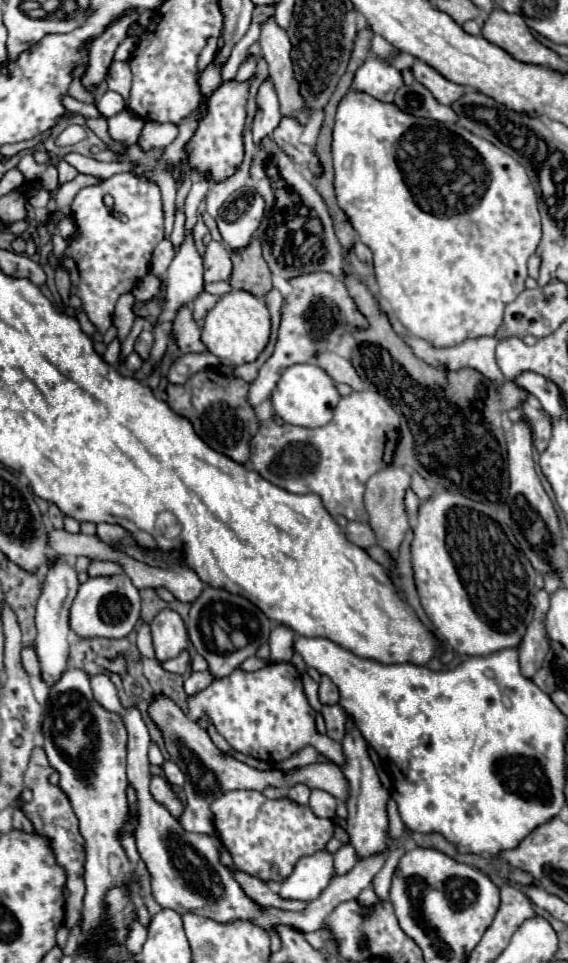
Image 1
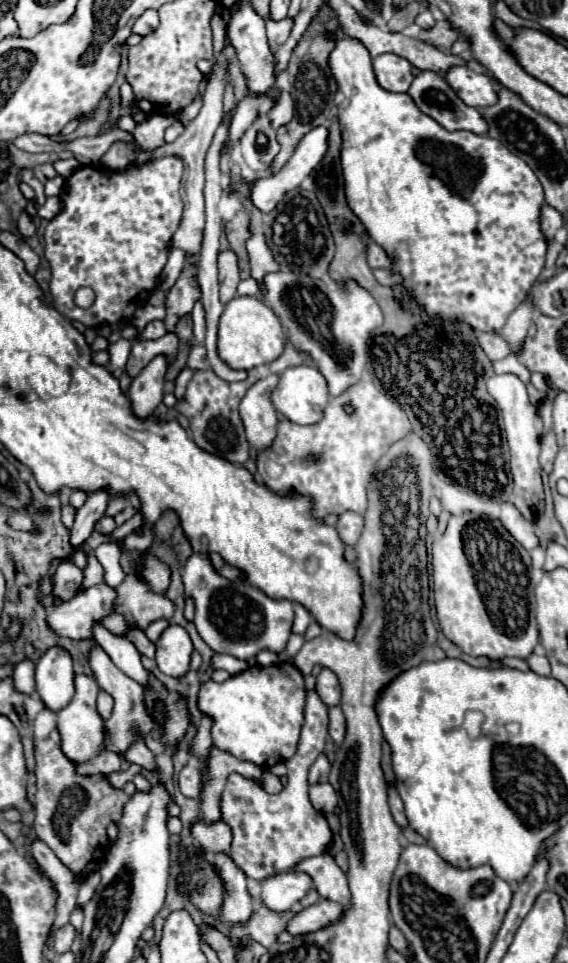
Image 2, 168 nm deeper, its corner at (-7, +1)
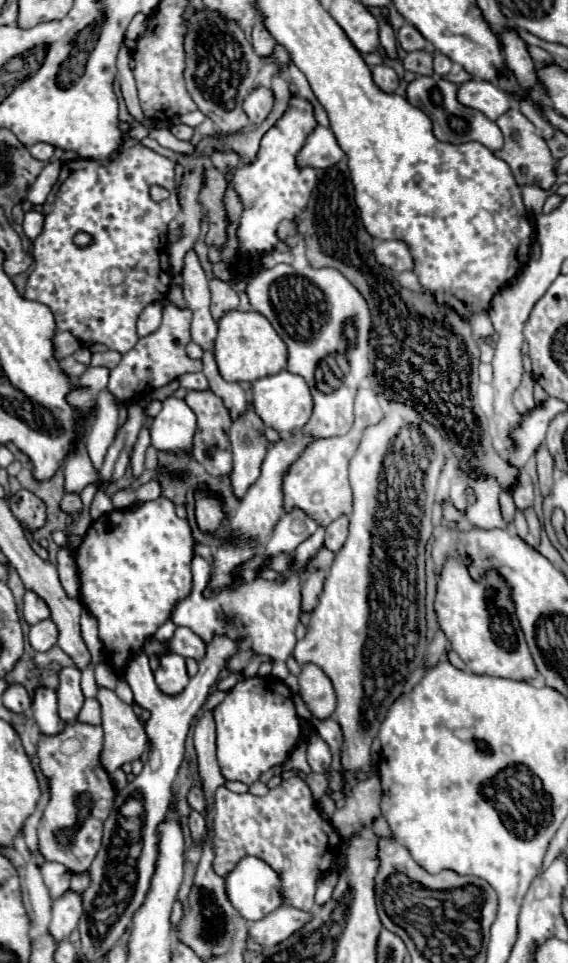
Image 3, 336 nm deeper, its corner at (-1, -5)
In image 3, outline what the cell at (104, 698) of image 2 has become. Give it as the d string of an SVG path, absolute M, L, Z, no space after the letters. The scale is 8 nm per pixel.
M86 699L84 701L84 707L78 715L80 723L90 723L90 725L100 725L100 719L102 717L102 709L98 707L98 701L96 699Z

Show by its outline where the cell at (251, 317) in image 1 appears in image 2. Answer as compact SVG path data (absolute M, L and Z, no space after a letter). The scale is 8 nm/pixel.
M234 297L226 303L218 327L218 353L232 369L254 369L272 363L284 351L284 329L274 311L256 297Z

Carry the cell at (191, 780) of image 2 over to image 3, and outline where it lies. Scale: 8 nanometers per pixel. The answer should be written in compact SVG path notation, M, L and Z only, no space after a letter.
M198 785L190 787L190 791L188 791L188 805L190 805L194 811L198 811L198 813L202 813L202 811L204 811L206 803L204 803L204 795L202 795L202 789L200 789Z

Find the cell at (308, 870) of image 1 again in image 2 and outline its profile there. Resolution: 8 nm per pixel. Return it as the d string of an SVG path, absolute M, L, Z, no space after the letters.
M282 871L260 881L260 901L270 911L290 911L310 891L310 887L312 879L306 873Z

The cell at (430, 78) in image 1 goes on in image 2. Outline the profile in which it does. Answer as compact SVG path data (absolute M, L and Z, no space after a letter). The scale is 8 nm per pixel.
M452 67L444 77L458 93L458 97L470 107L486 109L498 101L498 93L492 87L492 79L482 73L476 73L468 67Z

